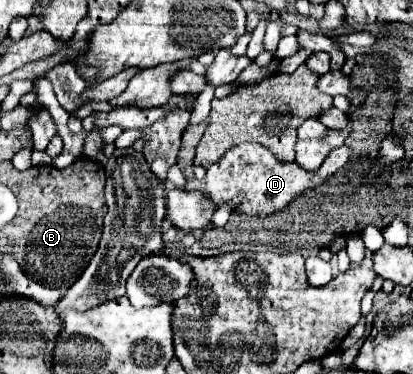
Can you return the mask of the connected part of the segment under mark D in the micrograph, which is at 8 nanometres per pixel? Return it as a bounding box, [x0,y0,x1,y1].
[205,142,351,216]

